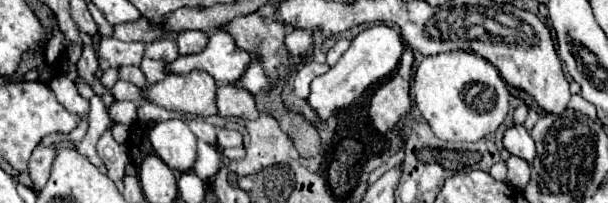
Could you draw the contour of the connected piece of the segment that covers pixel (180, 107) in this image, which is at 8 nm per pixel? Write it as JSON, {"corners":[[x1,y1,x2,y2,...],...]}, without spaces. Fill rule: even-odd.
{"corners":[[195,70,189,76,167,74,163,82,157,82,143,90,145,98,157,106,197,116,217,114,215,92,215,80,201,70]]}

